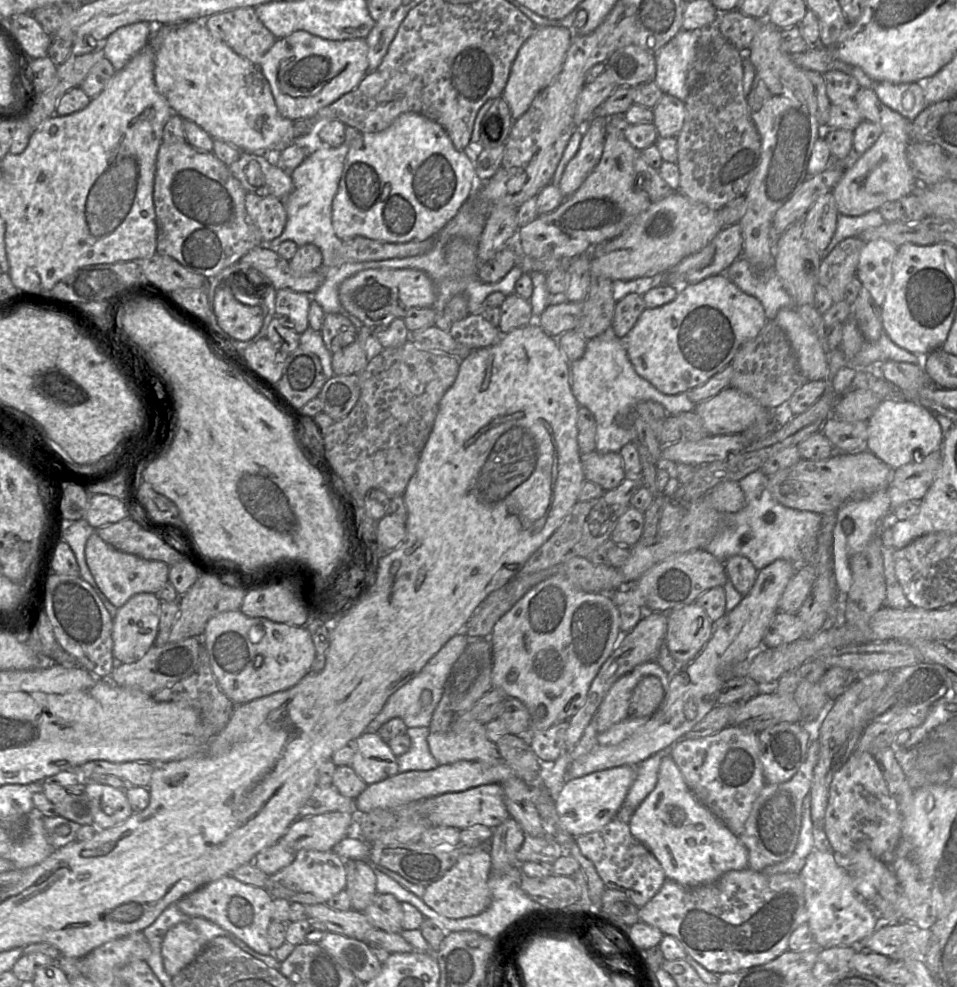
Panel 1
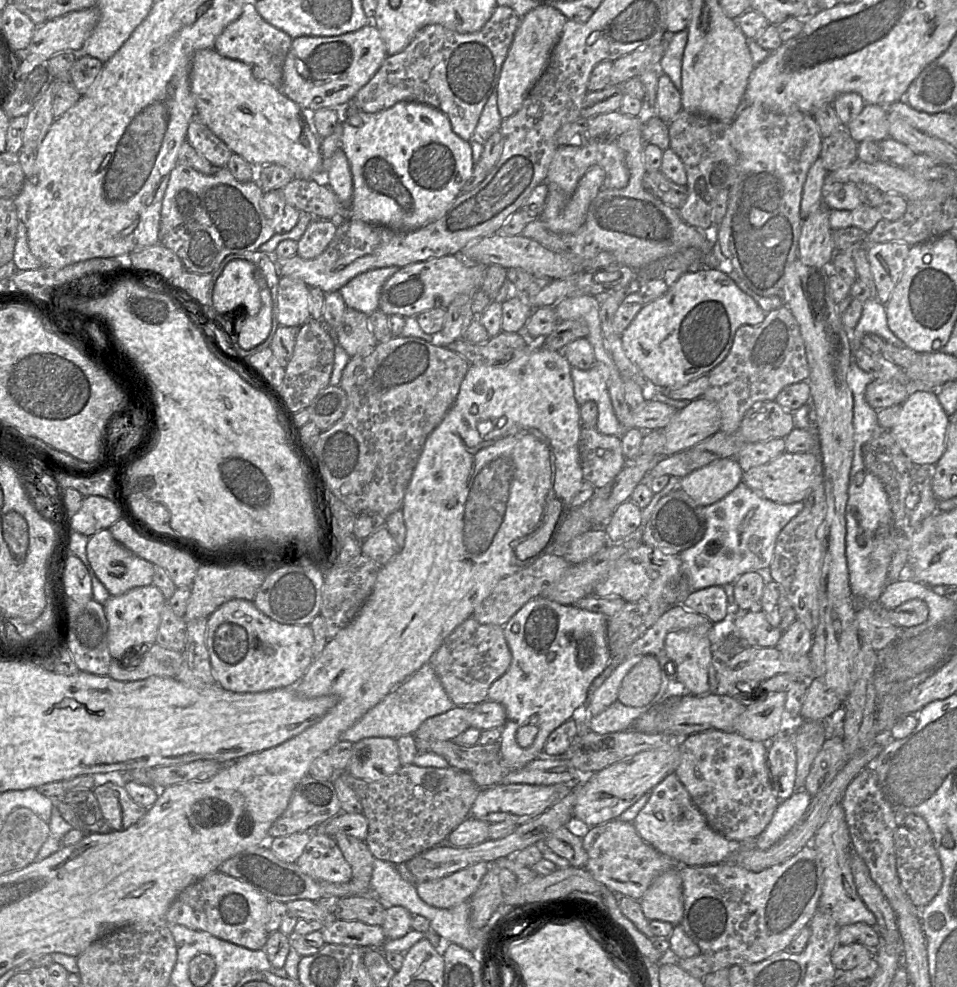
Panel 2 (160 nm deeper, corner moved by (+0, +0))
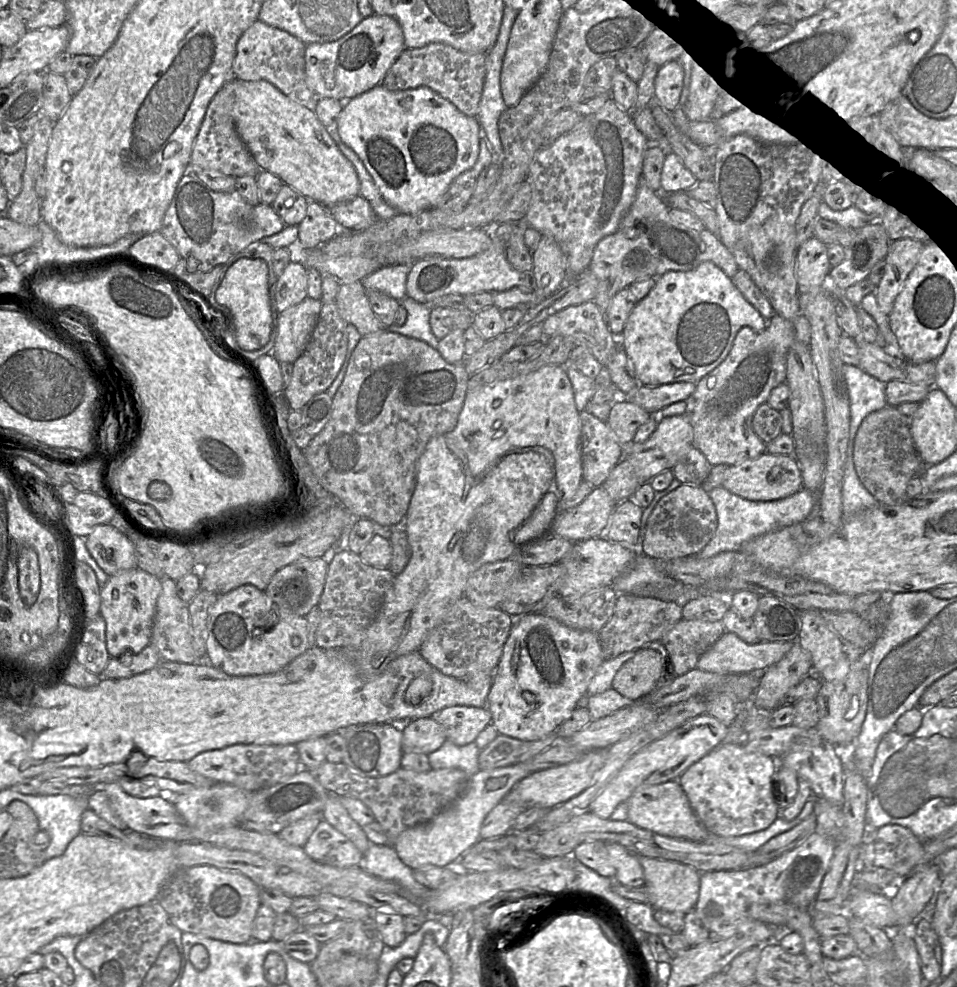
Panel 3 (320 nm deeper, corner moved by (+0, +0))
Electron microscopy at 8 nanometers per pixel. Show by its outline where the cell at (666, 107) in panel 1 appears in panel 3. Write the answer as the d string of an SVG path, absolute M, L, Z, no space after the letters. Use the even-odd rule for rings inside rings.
M671 60L659 67L655 77L655 98L667 111L679 106L684 84L684 72L679 60Z

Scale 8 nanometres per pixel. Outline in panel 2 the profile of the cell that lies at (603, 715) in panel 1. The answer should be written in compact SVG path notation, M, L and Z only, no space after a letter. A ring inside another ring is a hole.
M635 655L621 661L600 687L591 694L586 704L590 717L600 714L611 704L618 701L618 692L623 678L643 657Z

